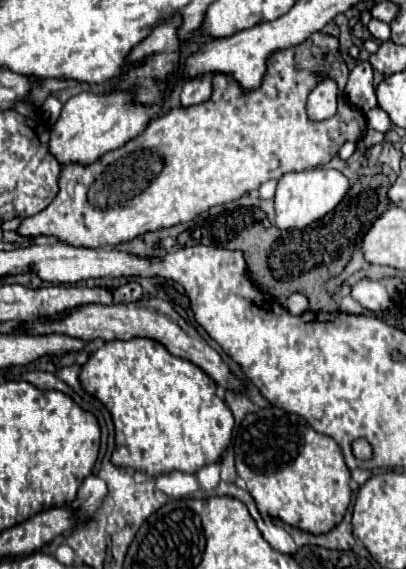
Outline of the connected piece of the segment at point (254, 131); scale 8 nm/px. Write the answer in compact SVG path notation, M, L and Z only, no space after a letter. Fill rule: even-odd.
M314 33L312 37L308 37L304 43L300 43L296 49L292 49L292 57L294 59L276 59L276 53L268 59L268 73L262 81L262 85L256 89L256 91L250 91L246 95L242 95L240 87L226 75L216 75L212 79L212 97L206 101L206 103L200 103L200 105L194 105L194 107L180 107L180 109L172 109L170 113L166 113L164 117L156 117L150 121L150 125L146 127L146 131L142 135L138 135L136 139L128 141L124 147L120 149L114 149L114 151L108 151L106 155L102 155L100 159L96 159L94 163L90 165L82 165L82 163L70 163L62 169L62 175L60 175L60 191L58 195L54 197L54 201L42 209L40 213L36 213L34 217L26 217L22 221L22 225L18 227L18 233L20 235L26 235L26 237L34 237L34 235L52 235L52 237L58 237L60 241L68 243L68 245L74 245L74 247L104 247L104 245L118 245L118 243L124 243L124 241L132 241L134 237L140 237L148 231L158 231L158 229L164 229L164 227L174 227L178 223L186 223L186 221L192 221L196 215L200 215L202 211L208 211L210 207L216 207L216 205L222 205L222 203L230 203L230 201L236 201L240 199L244 193L250 193L254 189L258 189L262 183L266 183L268 179L280 179L284 173L290 173L290 171L306 171L306 169L314 169L314 167L324 167L328 165L340 151L340 147L346 143L346 141L358 141L364 131L366 131L366 119L364 119L364 113L360 109L354 109L350 103L344 97L344 88L347 82L347 74L349 74L348 67L342 59L342 53L340 53L340 41L338 37L334 35L326 35L326 33ZM316 73L330 73L330 77L338 83L339 97L338 97L338 113L332 117L332 119L326 119L326 121L318 121L318 123L312 123L308 121L306 117L306 99L308 99L308 93L314 89L314 85L318 83L316 79Z

